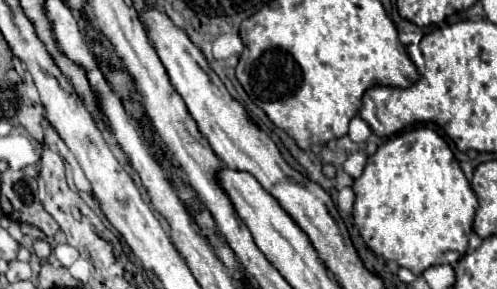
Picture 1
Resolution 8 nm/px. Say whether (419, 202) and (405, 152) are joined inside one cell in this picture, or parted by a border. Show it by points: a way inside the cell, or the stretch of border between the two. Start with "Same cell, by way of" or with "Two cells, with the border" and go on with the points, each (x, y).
Same cell, by way of (415, 193), (417, 176)

